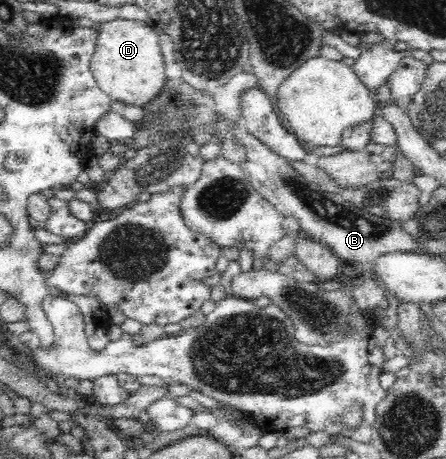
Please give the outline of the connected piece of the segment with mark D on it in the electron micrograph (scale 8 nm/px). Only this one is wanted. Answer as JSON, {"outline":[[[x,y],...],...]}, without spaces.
{"outline":[[[126,20],[102,23],[91,71],[100,90],[112,100],[144,111],[164,92],[166,80],[160,40],[146,24]]]}

